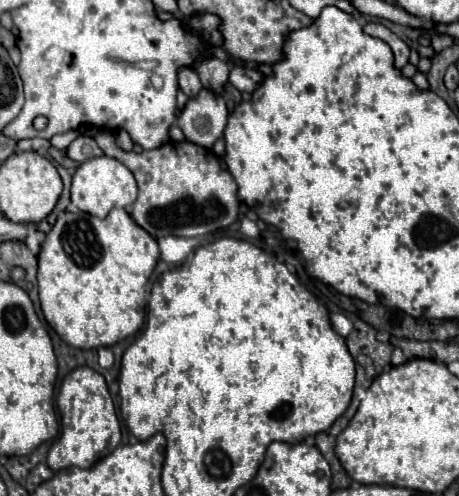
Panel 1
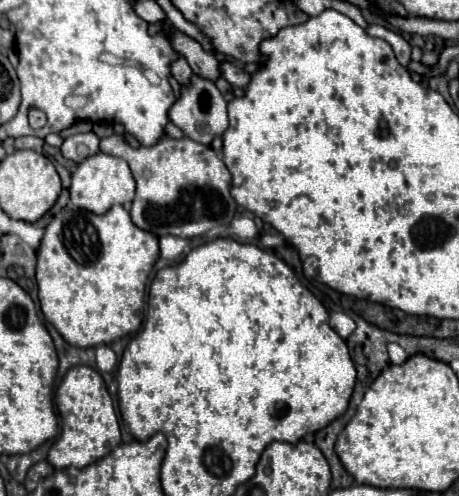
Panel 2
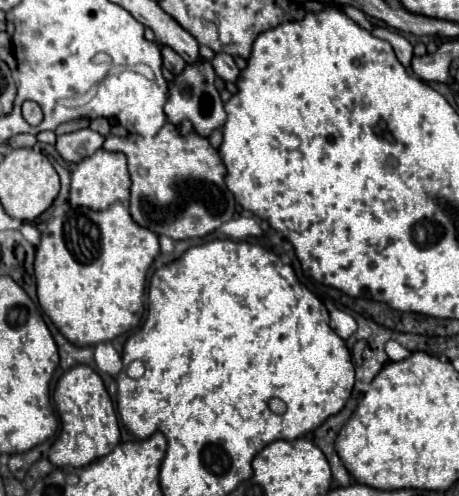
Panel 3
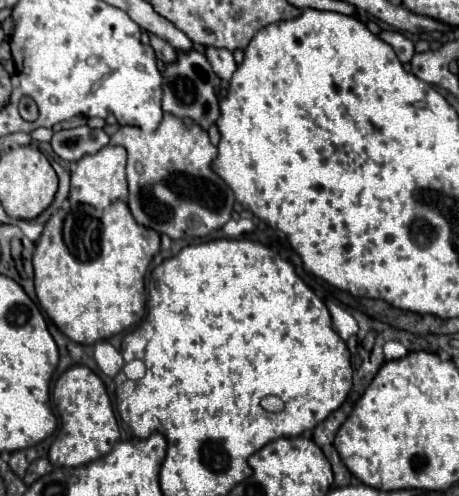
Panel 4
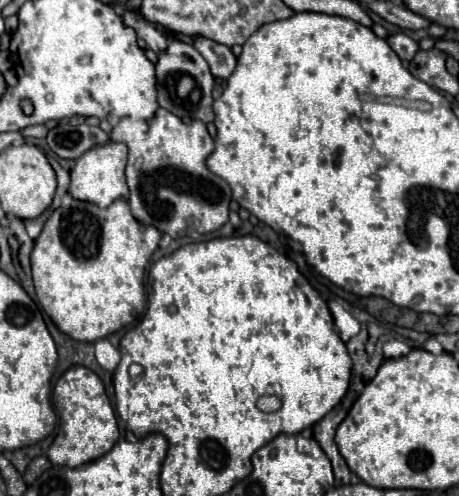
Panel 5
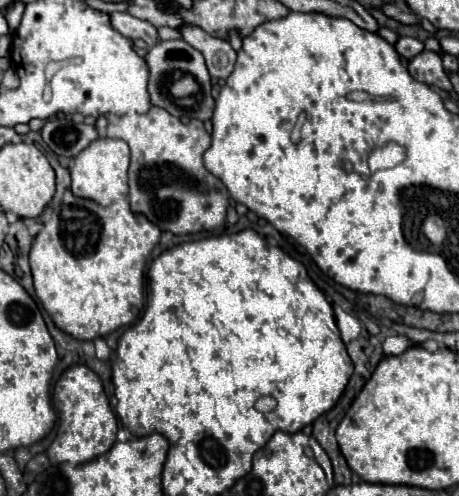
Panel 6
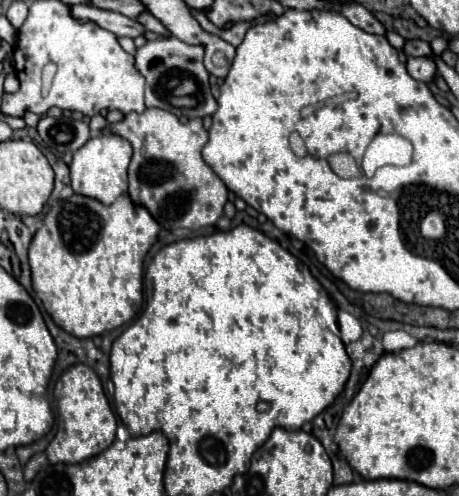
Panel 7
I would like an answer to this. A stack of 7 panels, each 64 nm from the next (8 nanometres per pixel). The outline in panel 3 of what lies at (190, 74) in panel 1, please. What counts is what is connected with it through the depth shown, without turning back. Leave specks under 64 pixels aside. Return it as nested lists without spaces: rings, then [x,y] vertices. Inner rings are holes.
[[[162,46],[162,60],[164,60],[164,66],[172,72],[172,74],[178,74],[178,72],[182,72],[182,68],[184,68],[184,60],[182,60],[182,56],[180,54],[176,54],[172,48],[168,48],[168,46]]]

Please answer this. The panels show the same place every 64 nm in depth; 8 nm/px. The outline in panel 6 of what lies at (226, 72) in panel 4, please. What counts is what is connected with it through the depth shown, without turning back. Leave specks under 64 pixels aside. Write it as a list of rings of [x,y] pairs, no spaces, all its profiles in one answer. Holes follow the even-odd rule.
[[[178,28],[182,40],[200,50],[206,58],[206,68],[214,78],[226,78],[234,70],[236,52],[226,40],[216,40],[216,36],[208,36],[202,28]]]

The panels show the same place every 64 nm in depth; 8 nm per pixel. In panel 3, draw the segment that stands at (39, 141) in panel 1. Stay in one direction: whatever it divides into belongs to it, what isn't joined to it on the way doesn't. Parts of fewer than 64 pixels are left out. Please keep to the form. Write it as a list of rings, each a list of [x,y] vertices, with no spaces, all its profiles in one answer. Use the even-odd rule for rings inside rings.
[[[16,134],[16,136],[12,136],[12,140],[6,140],[6,144],[10,146],[10,148],[32,148],[32,146],[36,146],[36,136],[32,136],[32,134]]]

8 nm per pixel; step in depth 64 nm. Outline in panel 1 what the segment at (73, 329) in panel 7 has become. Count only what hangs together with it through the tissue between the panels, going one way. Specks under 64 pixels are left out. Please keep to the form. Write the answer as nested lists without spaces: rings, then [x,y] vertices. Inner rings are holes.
[[[114,208],[106,218],[96,218],[92,214],[86,214],[86,212],[60,212],[52,230],[46,234],[46,240],[42,242],[42,248],[40,248],[40,254],[38,254],[38,270],[37,270],[37,281],[38,281],[38,295],[41,305],[41,310],[44,312],[44,318],[46,322],[58,332],[58,336],[74,346],[74,348],[100,348],[100,346],[112,346],[132,334],[136,334],[142,324],[144,324],[144,306],[146,306],[146,284],[148,284],[148,278],[158,262],[158,242],[148,234],[144,232],[144,228],[136,226],[134,220],[130,218],[130,214],[124,210],[124,208]]]

